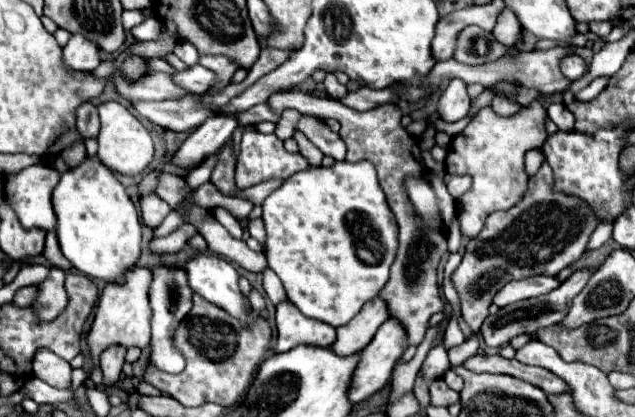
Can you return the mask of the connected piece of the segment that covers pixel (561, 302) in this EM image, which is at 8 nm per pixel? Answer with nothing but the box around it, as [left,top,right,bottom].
[481,268,591,348]

